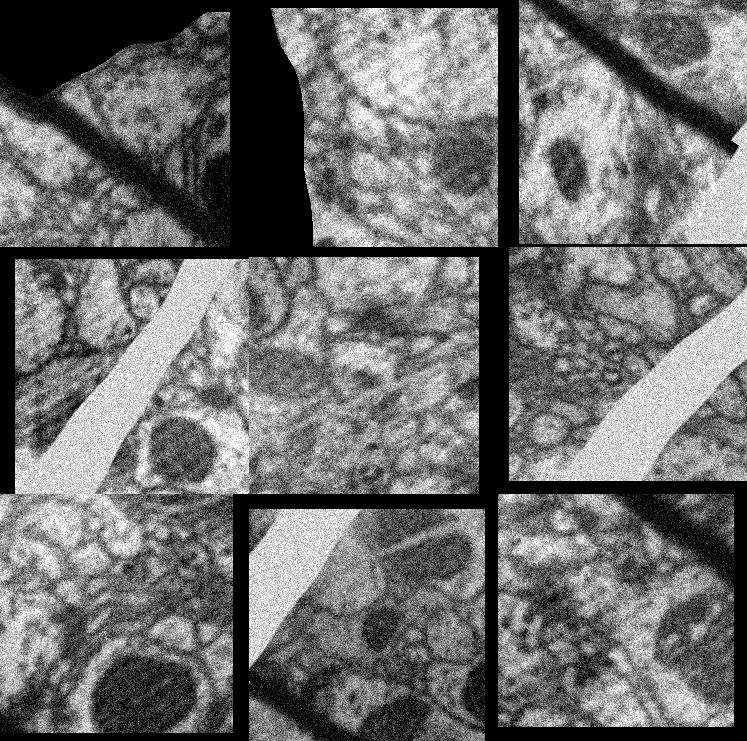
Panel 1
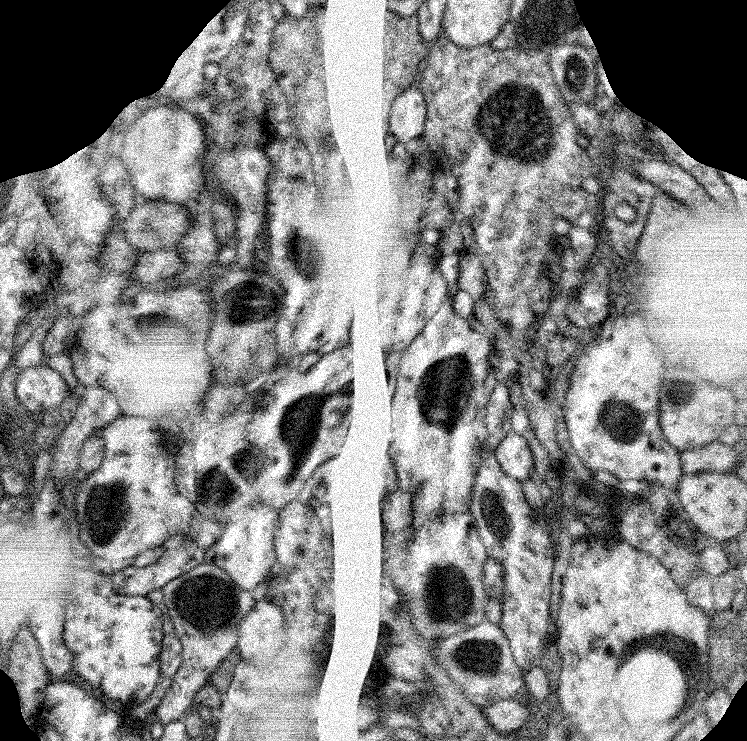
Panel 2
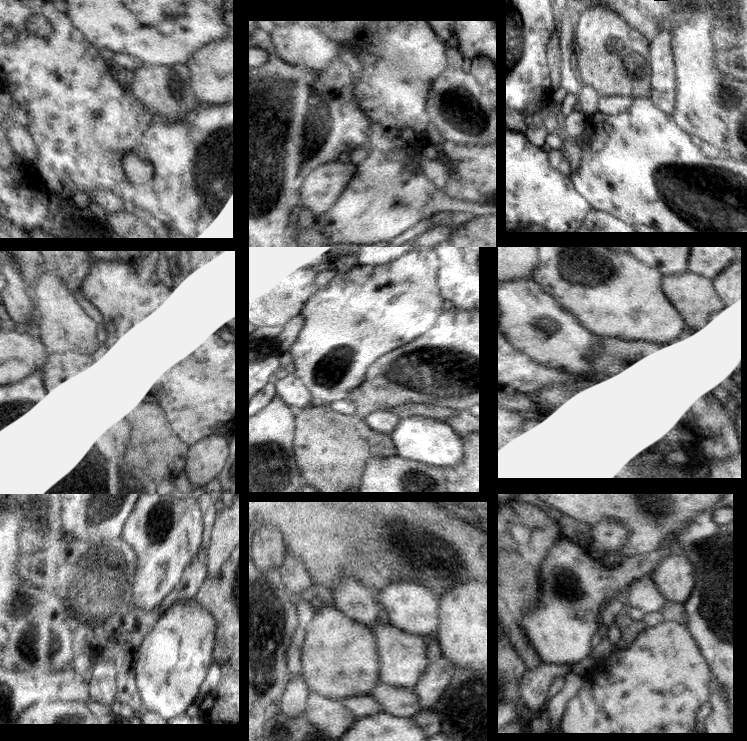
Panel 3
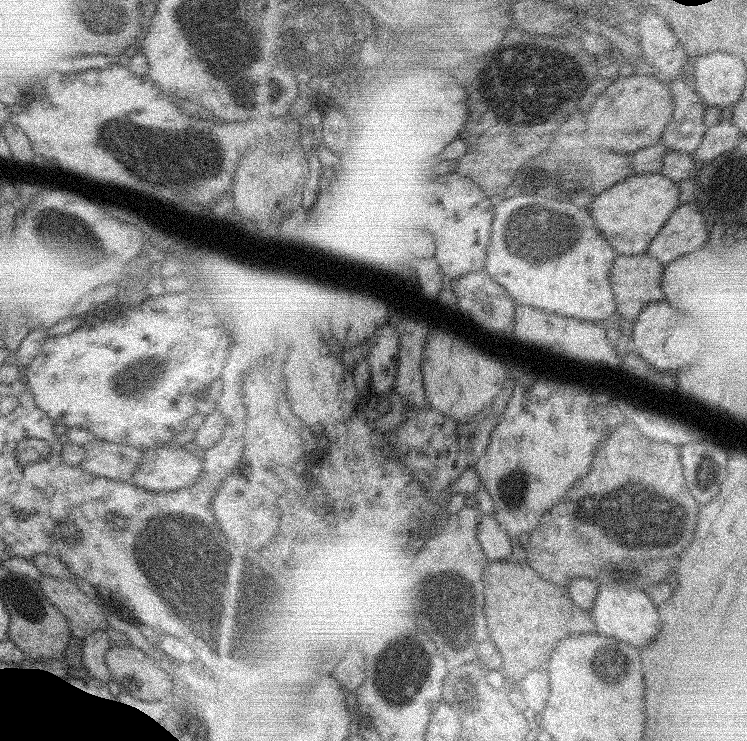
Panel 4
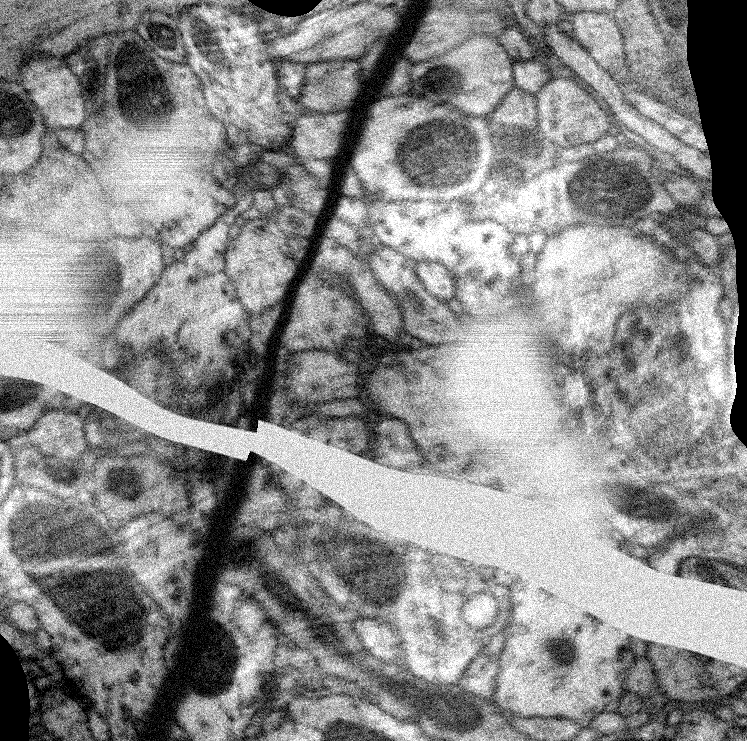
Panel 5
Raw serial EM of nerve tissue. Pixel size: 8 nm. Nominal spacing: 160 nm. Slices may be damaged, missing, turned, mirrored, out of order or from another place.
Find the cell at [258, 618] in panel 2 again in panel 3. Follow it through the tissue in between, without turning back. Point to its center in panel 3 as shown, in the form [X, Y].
[673, 576]

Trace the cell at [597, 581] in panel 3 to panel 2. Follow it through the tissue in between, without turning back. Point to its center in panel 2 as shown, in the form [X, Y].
[114, 640]

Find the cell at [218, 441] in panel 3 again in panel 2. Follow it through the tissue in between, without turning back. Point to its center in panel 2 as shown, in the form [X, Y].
[157, 224]

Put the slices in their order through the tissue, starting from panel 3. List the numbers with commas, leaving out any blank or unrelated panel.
3, 4, 5, 1, 2

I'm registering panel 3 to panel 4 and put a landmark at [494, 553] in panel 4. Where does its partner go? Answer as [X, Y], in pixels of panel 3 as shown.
[303, 408]

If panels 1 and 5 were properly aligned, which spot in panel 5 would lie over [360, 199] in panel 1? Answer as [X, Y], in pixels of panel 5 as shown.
[705, 179]

